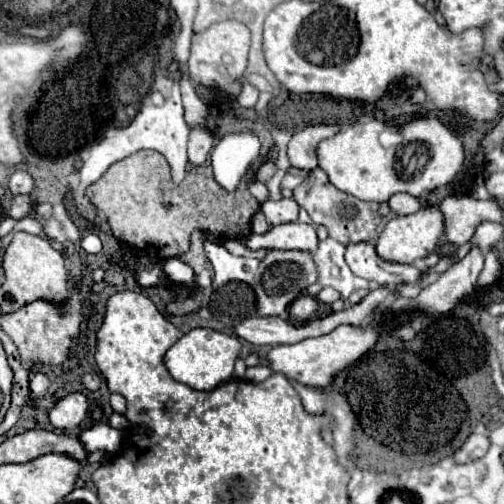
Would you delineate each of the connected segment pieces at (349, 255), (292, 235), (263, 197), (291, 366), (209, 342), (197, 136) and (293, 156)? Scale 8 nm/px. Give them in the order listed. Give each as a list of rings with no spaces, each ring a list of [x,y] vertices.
[[[371,243],[349,245],[345,253],[351,271],[377,287],[423,285],[423,275],[417,265],[399,265],[383,261]]]
[[[293,221],[293,223],[271,227],[265,235],[251,233],[247,247],[253,251],[269,247],[269,249],[297,249],[297,251],[315,253],[317,243],[319,243],[317,231],[313,225]]]
[[[254,179],[248,184],[248,189],[250,193],[263,204],[269,198],[269,191],[264,183],[260,182],[257,179]]]
[[[375,323],[367,325],[365,329],[351,327],[351,325],[341,325],[341,327],[337,327],[335,331],[331,331],[329,335],[323,335],[323,337],[305,339],[297,345],[277,345],[277,347],[273,347],[267,355],[267,365],[273,373],[281,373],[281,375],[285,375],[287,379],[291,379],[299,385],[325,389],[325,387],[331,385],[333,377],[341,369],[345,369],[347,365],[357,361],[369,349],[373,349],[373,345],[377,343],[377,337],[379,337],[379,327]]]
[[[197,327],[197,329],[191,329],[189,333],[185,333],[165,353],[163,363],[175,381],[179,381],[191,389],[197,389],[197,391],[213,391],[215,387],[219,387],[231,379],[233,365],[239,357],[239,349],[241,349],[241,341],[237,337],[219,333],[213,329]]]
[[[195,127],[189,135],[189,161],[193,165],[203,165],[209,157],[209,151],[213,147],[213,137],[207,129]]]
[[[309,125],[299,129],[287,149],[289,161],[293,167],[303,171],[317,169],[317,145],[323,139],[329,139],[339,133],[339,125]]]

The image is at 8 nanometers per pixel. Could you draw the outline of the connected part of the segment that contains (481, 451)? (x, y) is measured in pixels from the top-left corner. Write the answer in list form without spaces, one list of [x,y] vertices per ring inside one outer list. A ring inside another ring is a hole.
[[[471,433],[467,437],[467,441],[453,453],[453,459],[457,463],[467,463],[467,461],[473,461],[473,459],[479,459],[487,453],[489,449],[489,439],[487,435],[479,435],[479,433]]]

